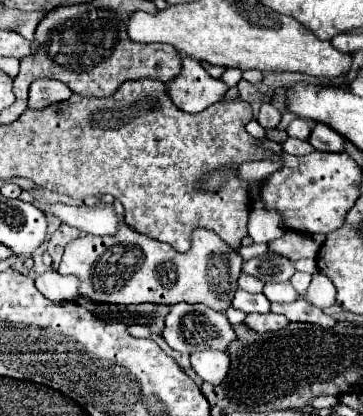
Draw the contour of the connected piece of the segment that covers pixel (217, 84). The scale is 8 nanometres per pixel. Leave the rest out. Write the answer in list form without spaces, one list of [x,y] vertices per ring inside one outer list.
[[[185,57],[181,73],[167,81],[167,93],[175,105],[187,113],[199,113],[209,105],[221,101],[229,87],[221,79],[213,79],[199,61]]]

